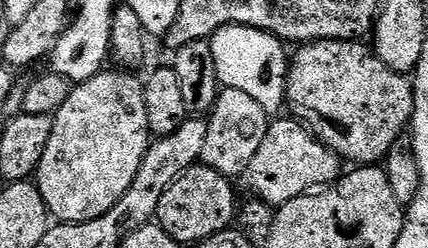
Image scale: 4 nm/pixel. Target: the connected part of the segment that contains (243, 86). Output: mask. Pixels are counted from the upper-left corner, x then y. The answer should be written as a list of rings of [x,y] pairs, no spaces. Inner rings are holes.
[[[232,24],[217,30],[208,41],[212,60],[216,60],[219,87],[252,96],[252,100],[256,100],[270,116],[277,115],[281,111],[278,109],[287,105],[288,50],[281,38],[268,30]]]

